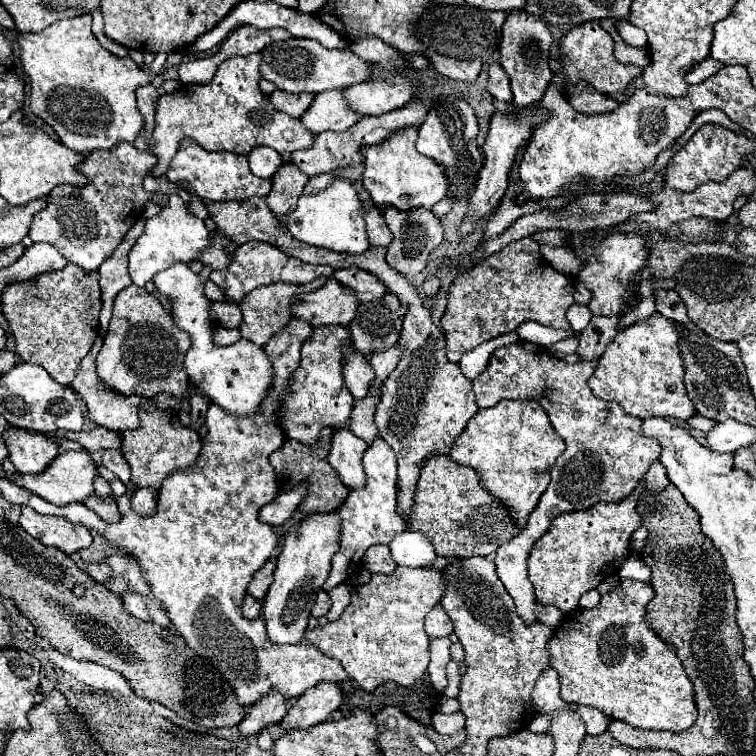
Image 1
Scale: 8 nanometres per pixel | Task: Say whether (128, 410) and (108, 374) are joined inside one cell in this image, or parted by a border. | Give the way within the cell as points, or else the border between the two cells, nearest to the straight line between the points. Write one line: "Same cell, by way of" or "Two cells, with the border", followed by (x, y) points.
Two cells, with the border (97, 359), (95, 360), (95, 366), (100, 385), (106, 386), (107, 390), (115, 391), (115, 394), (125, 396), (134, 394), (143, 397)

